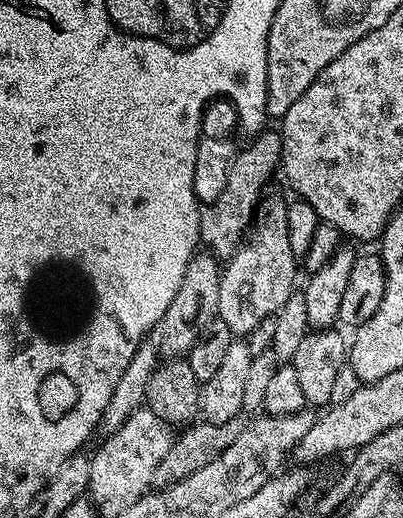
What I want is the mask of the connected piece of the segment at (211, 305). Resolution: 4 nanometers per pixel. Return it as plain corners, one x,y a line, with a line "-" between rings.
199,251
192,256
189,267
185,267
185,279
181,279
181,287
177,287
177,295
173,295
169,311
165,311
157,326
159,351
164,358
186,358
193,343
197,343
203,328
218,318
220,272
221,261
214,253

